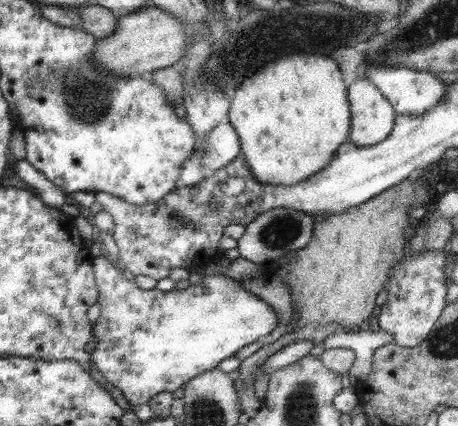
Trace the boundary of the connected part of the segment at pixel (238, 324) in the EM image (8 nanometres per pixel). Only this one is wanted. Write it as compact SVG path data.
M102 254L95 257L94 276L99 289L100 313L92 334L95 347L91 352L91 360L97 372L111 386L121 390L130 406L146 404L155 394L181 388L190 378L215 369L219 362L233 356L239 348L259 341L261 336L267 336L276 326L276 314L269 304L245 291L239 282L220 274L205 273L198 285L190 284L182 290L143 290L135 286L134 280L125 280Z

